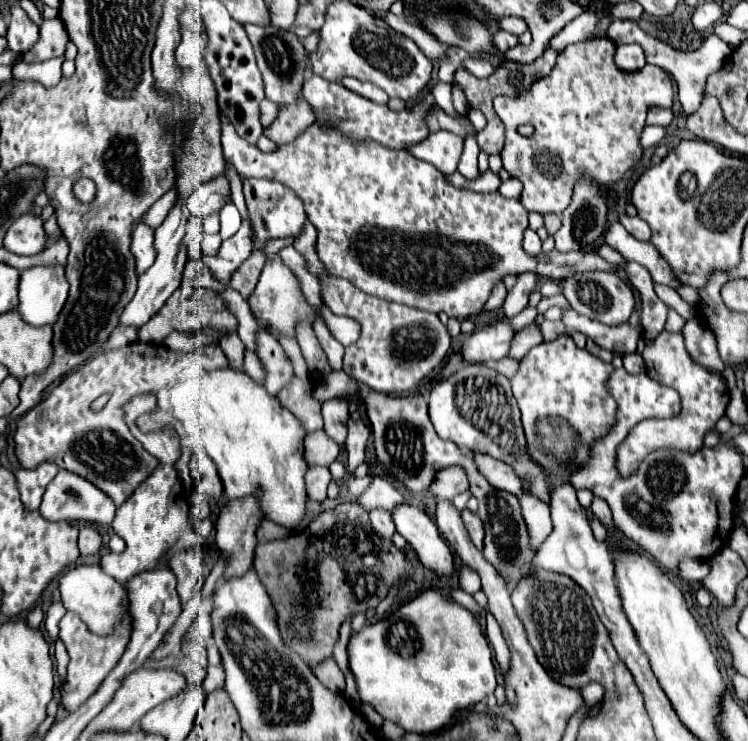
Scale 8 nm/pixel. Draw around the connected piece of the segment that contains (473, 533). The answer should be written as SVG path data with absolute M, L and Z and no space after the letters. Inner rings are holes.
M462 510L460 516L462 516L462 522L464 522L464 526L466 526L468 534L470 534L470 540L474 542L474 546L476 546L478 550L482 550L482 540L484 540L482 520L480 520L476 514L472 514L470 510Z

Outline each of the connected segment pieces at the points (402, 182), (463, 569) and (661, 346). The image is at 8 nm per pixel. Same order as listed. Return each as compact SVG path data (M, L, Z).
M222 118L222 148L224 158L232 162L242 180L264 178L282 182L304 202L308 220L316 226L316 252L332 276L352 282L362 292L430 310L446 312L458 320L478 316L496 286L506 274L536 272L540 276L562 280L570 274L586 270L616 272L614 264L604 262L594 252L550 252L532 256L522 248L522 232L528 228L528 212L518 200L508 200L498 192L480 194L452 186L434 166L414 158L404 150L388 150L376 142L354 142L338 130L312 124L294 142L266 154L242 140L232 124Z
M460 566L458 568L458 582L460 582L460 588L468 594L474 594L480 590L480 578L474 570L470 570L468 566Z
M664 330L656 340L646 342L642 356L646 362L646 370L650 368L652 372L656 372L658 382L676 388L682 400L682 410L678 418L668 420L652 418L640 422L630 430L628 438L618 446L618 472L622 474L622 478L634 474L634 470L638 470L638 466L642 464L642 458L646 458L646 454L652 454L654 450L668 448L668 450L686 450L690 454L696 452L696 446L702 444L706 432L710 432L716 426L716 422L724 416L726 404L730 400L722 376L708 372L690 358L682 334L670 334Z

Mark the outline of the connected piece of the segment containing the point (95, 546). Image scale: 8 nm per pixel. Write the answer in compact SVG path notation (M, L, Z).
M94 526L80 528L78 546L80 546L80 554L98 554L102 546L102 534Z

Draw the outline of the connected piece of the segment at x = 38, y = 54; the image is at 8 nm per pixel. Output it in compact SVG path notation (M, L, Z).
M60 18L44 20L40 26L40 38L32 50L28 50L22 60L24 62L44 62L50 58L62 58L68 42L68 32Z

